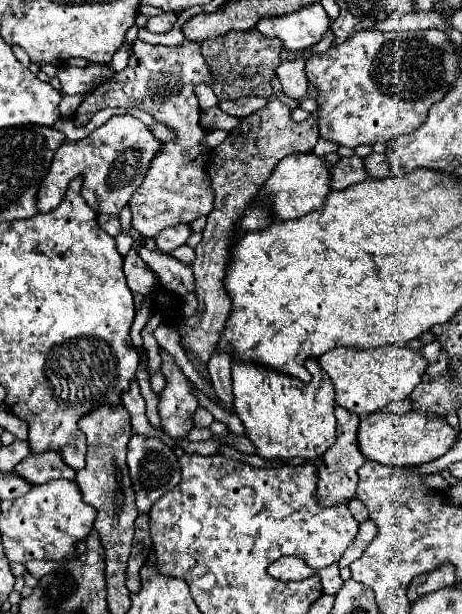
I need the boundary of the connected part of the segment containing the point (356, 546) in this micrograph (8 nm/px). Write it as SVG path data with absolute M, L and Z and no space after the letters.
M367 520L367 522L363 522L361 526L359 526L359 532L357 532L357 536L355 536L355 540L351 542L351 546L345 550L345 554L341 556L341 560L339 560L339 568L345 568L345 566L349 566L353 560L357 560L361 554L363 554L363 550L371 544L371 540L377 536L377 528L375 528L375 522L373 520Z

